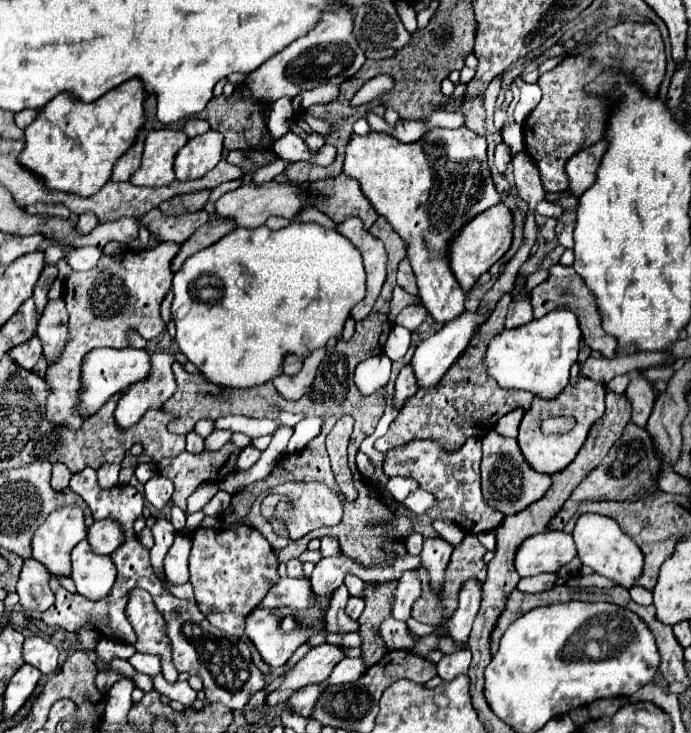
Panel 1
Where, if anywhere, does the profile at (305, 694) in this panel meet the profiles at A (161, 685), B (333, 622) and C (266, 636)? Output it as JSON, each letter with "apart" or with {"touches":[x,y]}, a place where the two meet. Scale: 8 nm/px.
{"A":"apart","B":"apart","C":"apart"}

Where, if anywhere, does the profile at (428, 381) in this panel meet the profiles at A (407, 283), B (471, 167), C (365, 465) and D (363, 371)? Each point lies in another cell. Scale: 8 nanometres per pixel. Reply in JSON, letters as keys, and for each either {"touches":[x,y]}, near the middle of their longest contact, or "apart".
{"A":"apart","B":{"touches":[455,318]},"C":"apart","D":"apart"}

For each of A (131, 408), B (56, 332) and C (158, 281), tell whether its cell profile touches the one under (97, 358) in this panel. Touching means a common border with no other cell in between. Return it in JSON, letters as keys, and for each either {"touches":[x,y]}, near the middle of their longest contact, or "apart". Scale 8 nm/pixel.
{"A":{"touches":[141,378]},"B":"apart","C":{"touches":[78,374]}}

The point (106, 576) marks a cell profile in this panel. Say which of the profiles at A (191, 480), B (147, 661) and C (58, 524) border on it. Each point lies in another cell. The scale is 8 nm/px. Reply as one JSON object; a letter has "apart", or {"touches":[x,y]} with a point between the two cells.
{"A":"apart","B":"apart","C":{"touches":[70,556]}}

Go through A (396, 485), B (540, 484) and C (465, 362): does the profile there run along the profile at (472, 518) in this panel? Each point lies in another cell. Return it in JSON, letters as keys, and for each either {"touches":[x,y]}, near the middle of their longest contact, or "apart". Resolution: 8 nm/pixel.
{"A":{"touches":[406,476]},"B":{"touches":[480,484]},"C":{"touches":[435,443]}}

